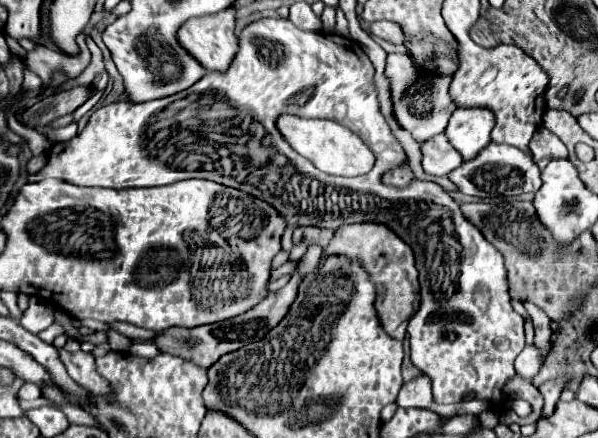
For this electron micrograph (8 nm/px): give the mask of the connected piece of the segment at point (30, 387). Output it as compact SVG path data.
M25 383L18 392L18 396L24 400L35 400L41 395L40 388L33 383Z

